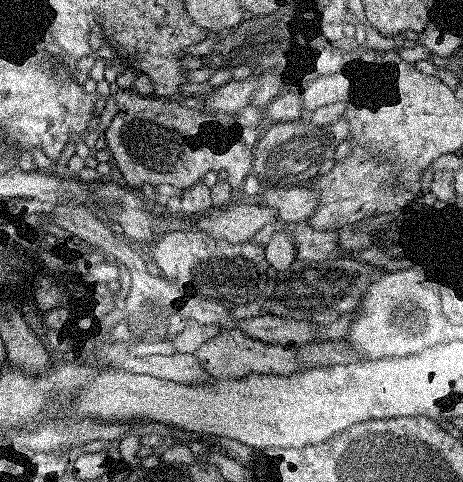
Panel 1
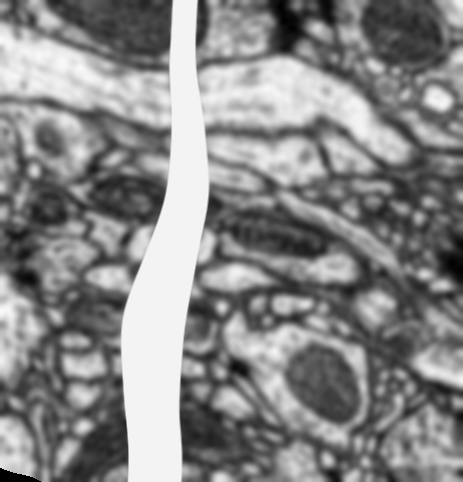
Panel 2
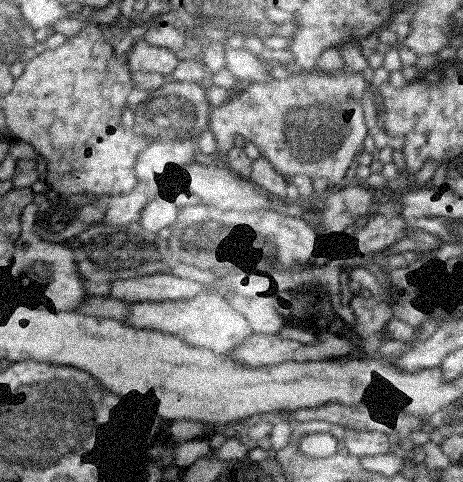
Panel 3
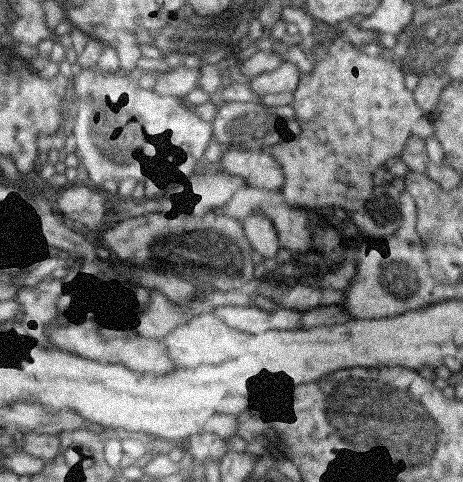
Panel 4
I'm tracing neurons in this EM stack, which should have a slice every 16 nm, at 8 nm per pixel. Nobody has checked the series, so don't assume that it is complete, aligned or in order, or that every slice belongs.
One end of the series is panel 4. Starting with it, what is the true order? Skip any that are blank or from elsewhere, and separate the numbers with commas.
4, 3, 1, 2

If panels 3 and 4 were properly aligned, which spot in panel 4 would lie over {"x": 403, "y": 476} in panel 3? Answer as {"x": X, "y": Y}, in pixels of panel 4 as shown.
{"x": 6, "y": 472}

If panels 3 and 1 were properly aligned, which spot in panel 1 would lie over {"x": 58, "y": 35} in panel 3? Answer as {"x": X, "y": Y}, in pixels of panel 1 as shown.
{"x": 421, "y": 61}

